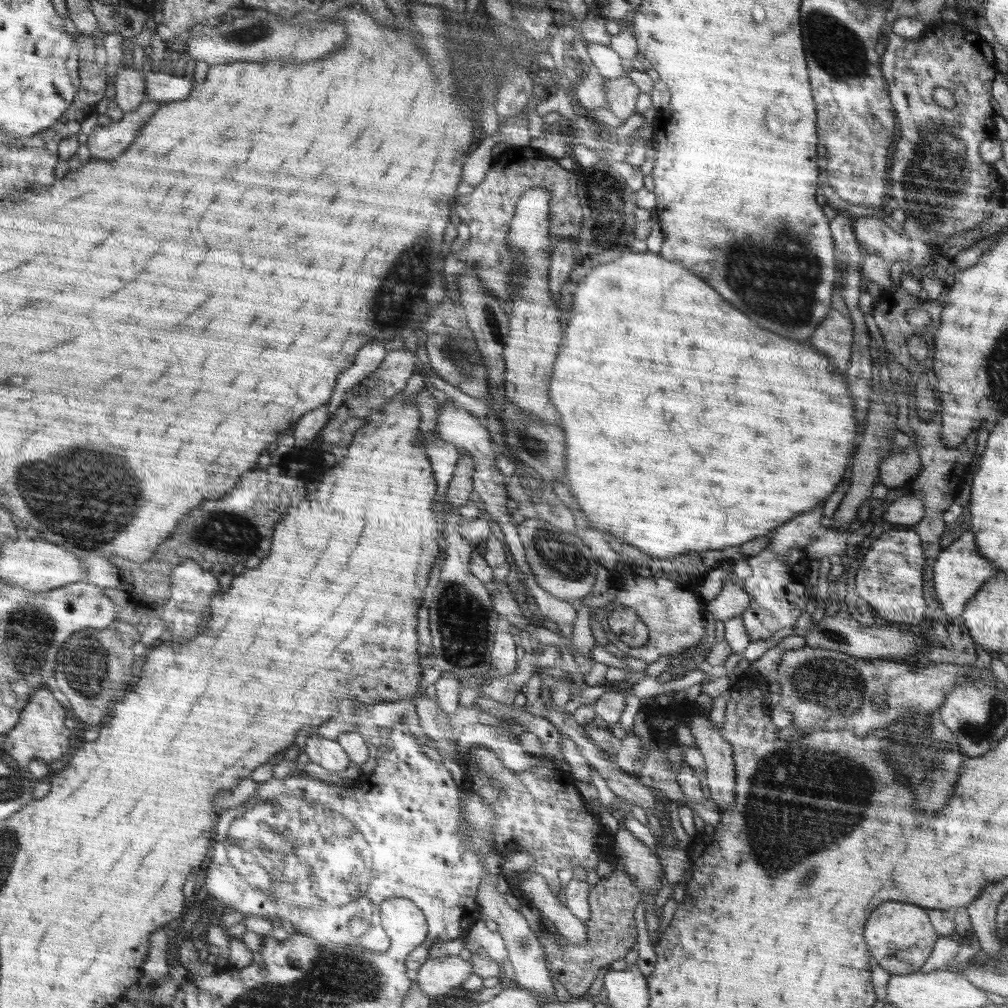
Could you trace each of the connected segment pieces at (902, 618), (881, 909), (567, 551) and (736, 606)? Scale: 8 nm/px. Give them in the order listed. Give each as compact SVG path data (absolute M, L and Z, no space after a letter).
M912 529L886 530L872 543L860 566L860 575L855 578L858 596L887 621L917 626L928 607L923 595L924 564L920 537Z
M884 902L868 918L868 950L872 963L892 975L918 973L939 938L926 910L914 903Z
M528 518L517 525L524 556L536 582L552 596L572 603L575 599L591 595L596 580L598 562L582 551L579 545L566 545L560 540L560 529L544 519Z
M725 578L720 594L706 606L718 620L741 617L749 605L749 594L736 584L733 579Z

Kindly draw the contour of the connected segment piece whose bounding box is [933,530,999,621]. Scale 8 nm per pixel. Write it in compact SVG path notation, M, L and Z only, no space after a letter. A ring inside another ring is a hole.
M968 530L938 554L933 566L933 585L946 618L959 621L966 603L980 587L999 573L997 566L980 556L973 532Z

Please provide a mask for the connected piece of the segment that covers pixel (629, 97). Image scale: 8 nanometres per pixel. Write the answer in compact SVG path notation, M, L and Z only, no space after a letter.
M626 73L616 79L606 79L603 91L609 108L607 117L612 123L621 119L625 121L634 114L634 104L636 104L640 89L636 82L626 76Z

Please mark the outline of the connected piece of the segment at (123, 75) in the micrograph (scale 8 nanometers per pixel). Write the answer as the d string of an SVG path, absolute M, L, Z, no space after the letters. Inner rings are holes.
M122 62L121 67L115 74L113 97L126 114L144 104L146 85L144 74L136 70L134 62L130 66L125 66Z

